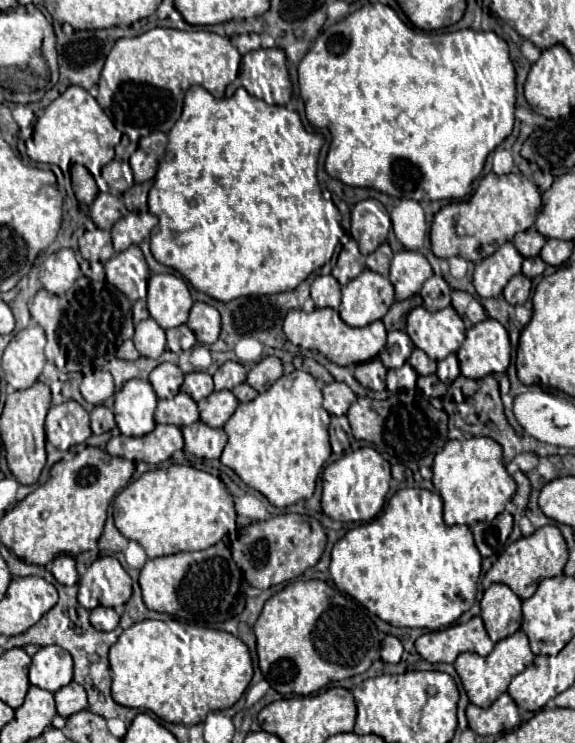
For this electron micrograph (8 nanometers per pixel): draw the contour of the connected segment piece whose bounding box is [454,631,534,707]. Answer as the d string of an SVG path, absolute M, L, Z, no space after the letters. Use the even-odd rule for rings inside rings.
M516 631L514 635L500 639L494 645L494 651L486 657L478 655L478 653L470 653L470 651L458 655L458 659L454 661L454 667L468 693L468 699L478 707L488 707L496 701L496 697L500 697L500 693L506 691L512 677L518 675L520 671L524 671L526 665L532 663L532 659L534 659L534 653L528 647L528 637L524 635L524 631Z

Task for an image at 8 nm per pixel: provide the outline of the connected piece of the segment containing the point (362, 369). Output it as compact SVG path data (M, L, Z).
M376 357L372 361L360 363L354 369L354 377L360 381L362 387L372 389L372 391L382 391L384 389L384 381L386 381L386 367L382 365L382 361Z

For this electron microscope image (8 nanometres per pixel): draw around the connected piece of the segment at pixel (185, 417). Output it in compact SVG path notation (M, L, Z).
M180 391L176 397L168 397L168 399L158 397L155 421L158 424L169 423L176 427L192 425L194 421L198 421L196 401L192 401L192 397L188 397L188 393L184 393L184 391Z

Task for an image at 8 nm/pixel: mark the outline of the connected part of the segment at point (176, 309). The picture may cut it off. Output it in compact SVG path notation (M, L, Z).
M164 273L148 279L148 311L162 329L174 329L188 321L192 297L184 279Z

